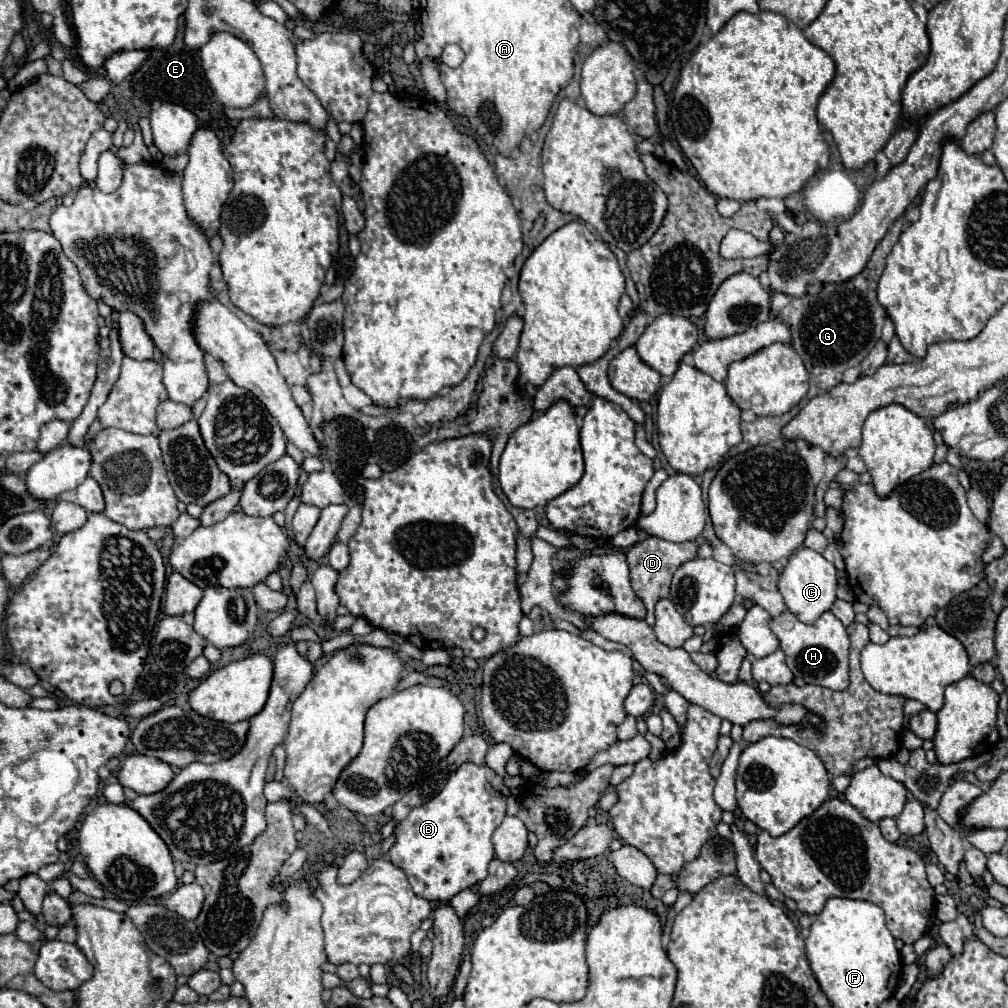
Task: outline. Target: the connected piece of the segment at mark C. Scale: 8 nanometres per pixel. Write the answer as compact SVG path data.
M803 548L803 550L795 552L789 558L787 566L779 572L777 588L783 596L789 612L793 612L801 622L811 624L823 612L827 612L831 608L831 604L835 602L835 590L837 590L835 566L831 562L827 562L819 552L815 552L811 548Z

